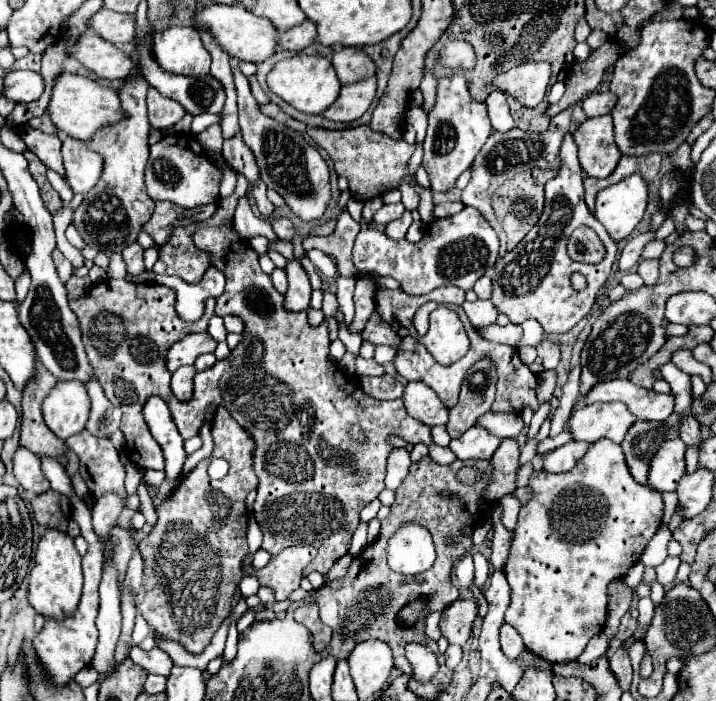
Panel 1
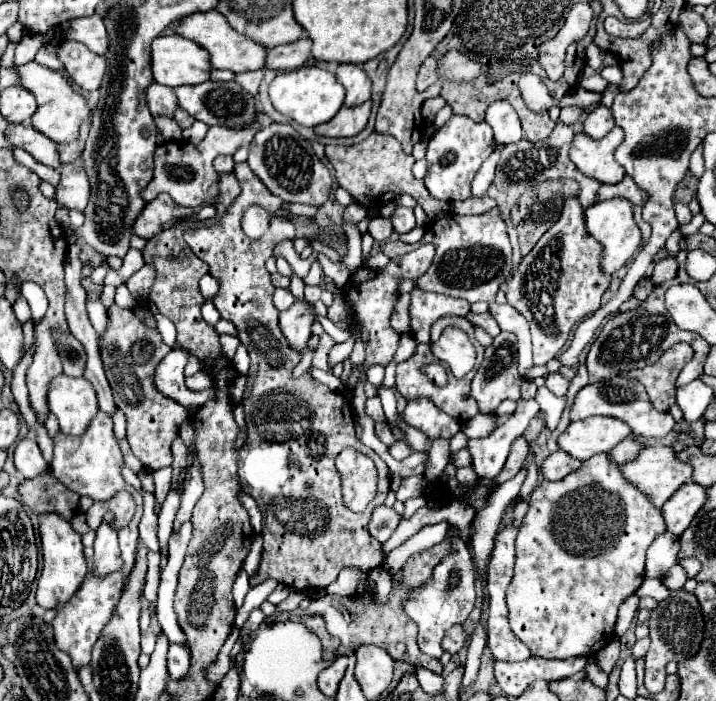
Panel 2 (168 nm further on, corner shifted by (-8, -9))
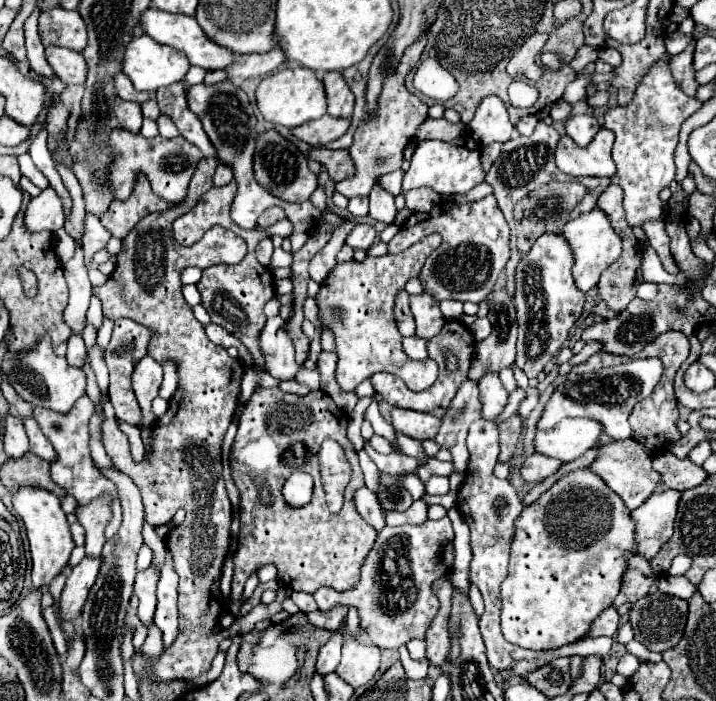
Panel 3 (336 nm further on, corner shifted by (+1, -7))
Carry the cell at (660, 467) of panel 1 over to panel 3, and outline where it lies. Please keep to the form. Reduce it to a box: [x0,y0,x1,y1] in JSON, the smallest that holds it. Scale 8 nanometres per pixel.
[589,438,661,510]

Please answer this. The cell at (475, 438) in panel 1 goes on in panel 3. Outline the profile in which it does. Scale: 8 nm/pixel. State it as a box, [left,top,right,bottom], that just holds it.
[457,420,613,672]

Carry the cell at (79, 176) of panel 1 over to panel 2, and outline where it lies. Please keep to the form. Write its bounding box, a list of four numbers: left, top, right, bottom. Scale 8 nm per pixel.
[56,162,90,210]

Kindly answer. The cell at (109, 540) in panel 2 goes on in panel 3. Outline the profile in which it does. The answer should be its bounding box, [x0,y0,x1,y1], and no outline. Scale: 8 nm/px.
[59,556,103,620]

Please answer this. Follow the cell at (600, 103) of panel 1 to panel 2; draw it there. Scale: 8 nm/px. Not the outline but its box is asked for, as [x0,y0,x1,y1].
[584,104,614,140]

